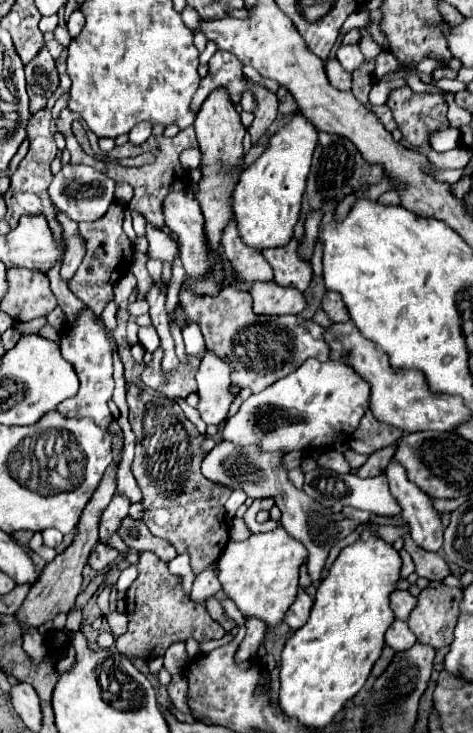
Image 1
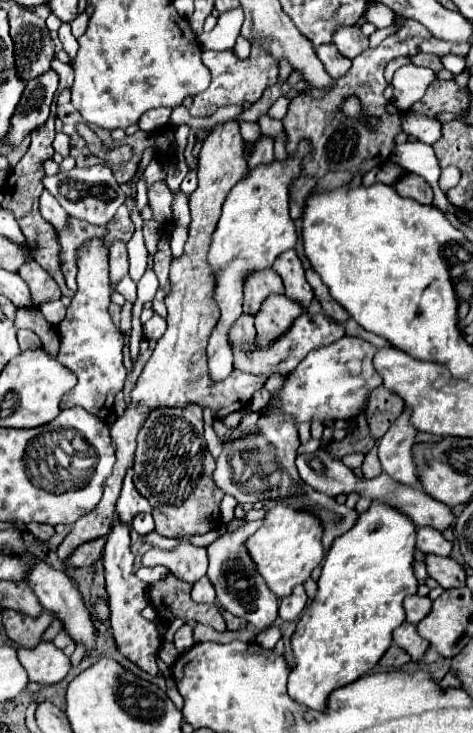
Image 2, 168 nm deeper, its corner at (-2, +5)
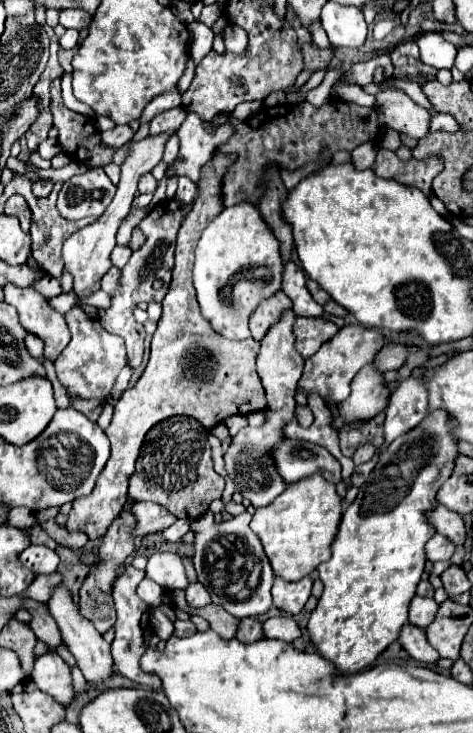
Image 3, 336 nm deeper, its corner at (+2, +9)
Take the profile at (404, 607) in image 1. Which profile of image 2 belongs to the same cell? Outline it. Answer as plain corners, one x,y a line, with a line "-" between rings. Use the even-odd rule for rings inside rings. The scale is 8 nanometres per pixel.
408,595
404,599
404,611
406,611
406,621
410,623
418,623
420,619
426,617
426,613
430,611
432,601
428,597
420,597
420,595

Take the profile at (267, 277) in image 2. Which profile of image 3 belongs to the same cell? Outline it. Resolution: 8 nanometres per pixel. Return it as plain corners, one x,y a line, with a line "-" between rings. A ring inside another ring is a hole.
278,291
274,297
266,299
266,301
254,311
254,315
250,317
252,337
254,337
256,341
262,341
264,335
266,335
266,331
268,331
274,323
278,323
278,319
282,317
282,313
288,311
288,309
292,309
292,303
290,303
290,299
288,299
282,291

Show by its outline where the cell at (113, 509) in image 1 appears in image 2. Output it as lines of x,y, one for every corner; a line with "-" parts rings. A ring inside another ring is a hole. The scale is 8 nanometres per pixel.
116,519
112,523
110,533
106,535
106,549
104,549
104,573
106,573
106,591
108,591
108,603
110,603
110,623
112,623
110,627
120,653
126,655
130,661
134,661
146,673
158,675
156,661
158,661
162,637
156,625
140,615
140,611
148,605
148,597
146,597
148,585
134,575
132,563
134,563
134,555
130,551
130,527
128,523
118,523

